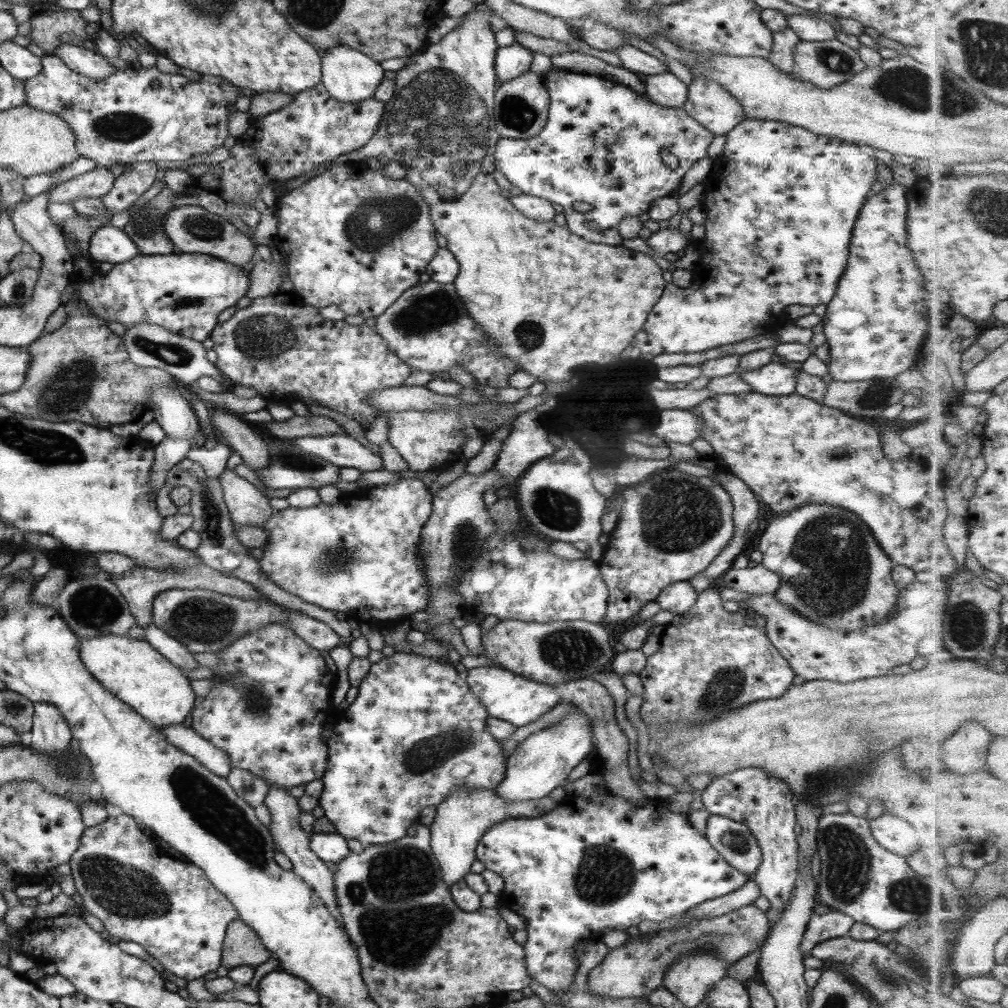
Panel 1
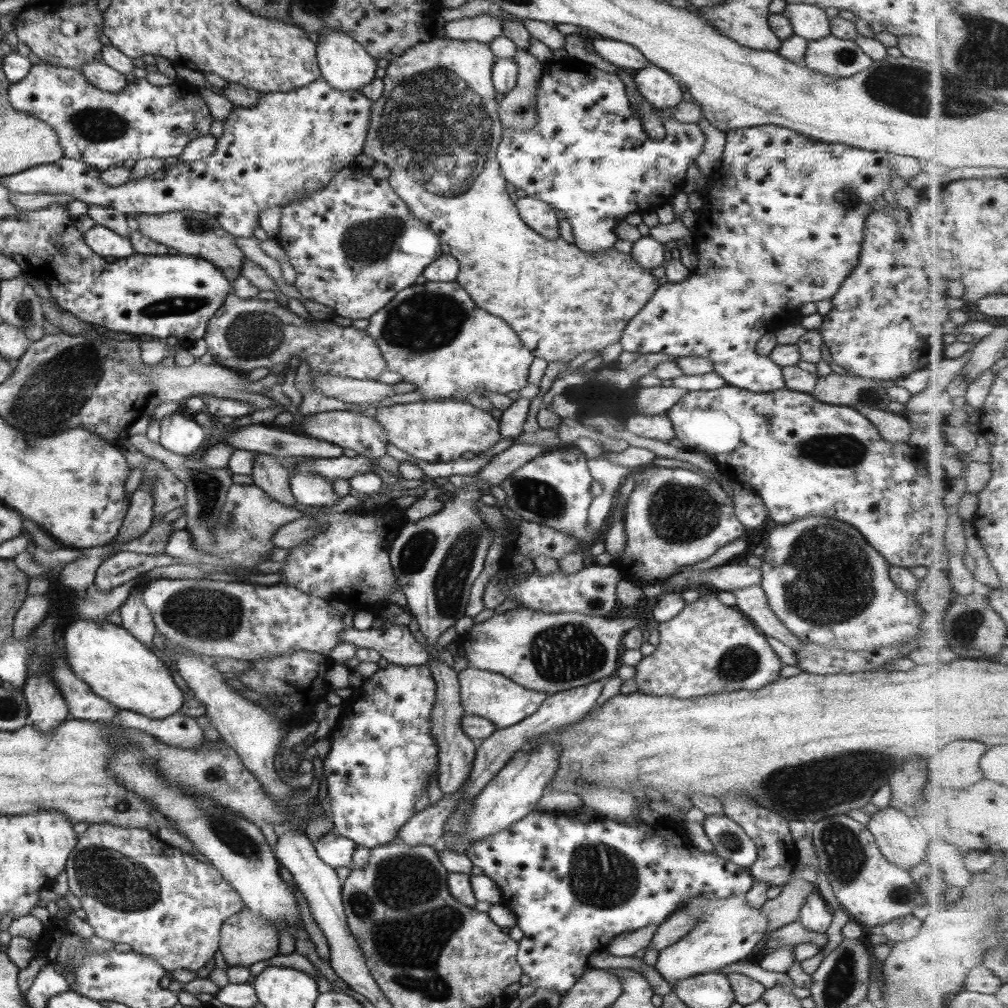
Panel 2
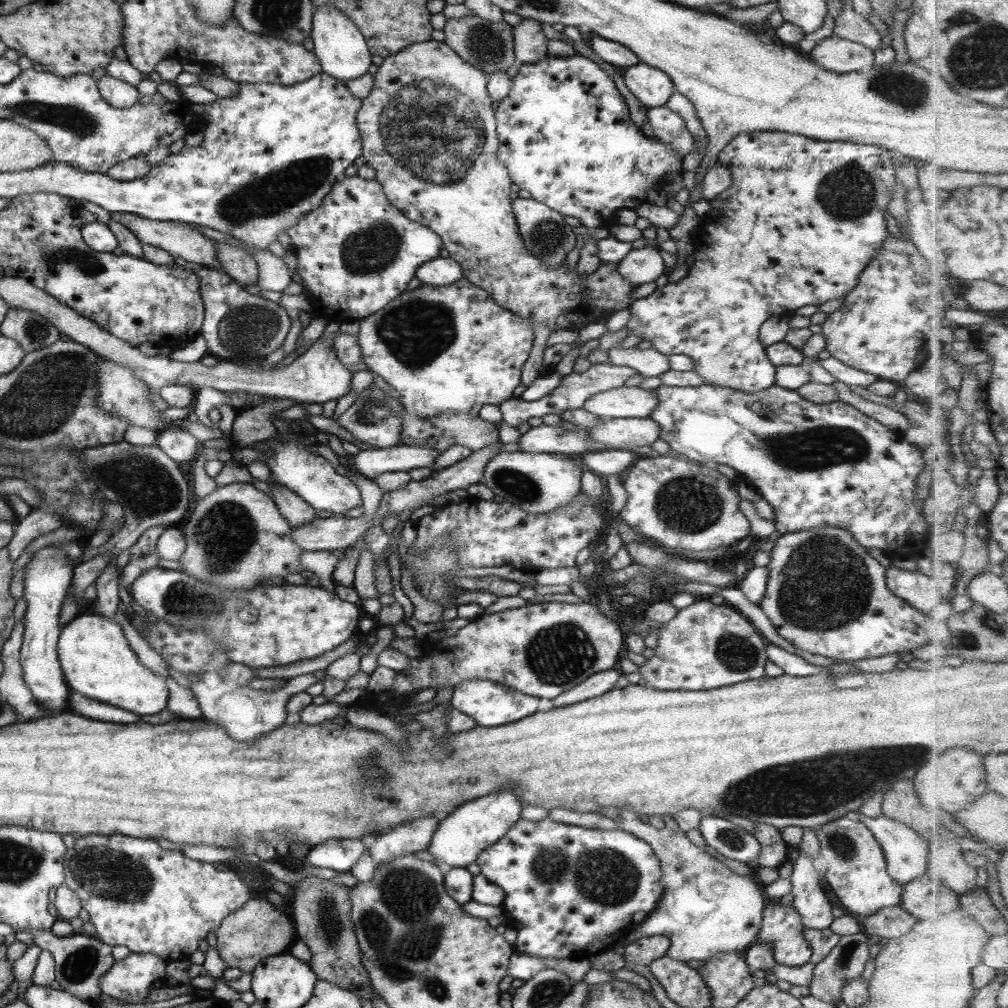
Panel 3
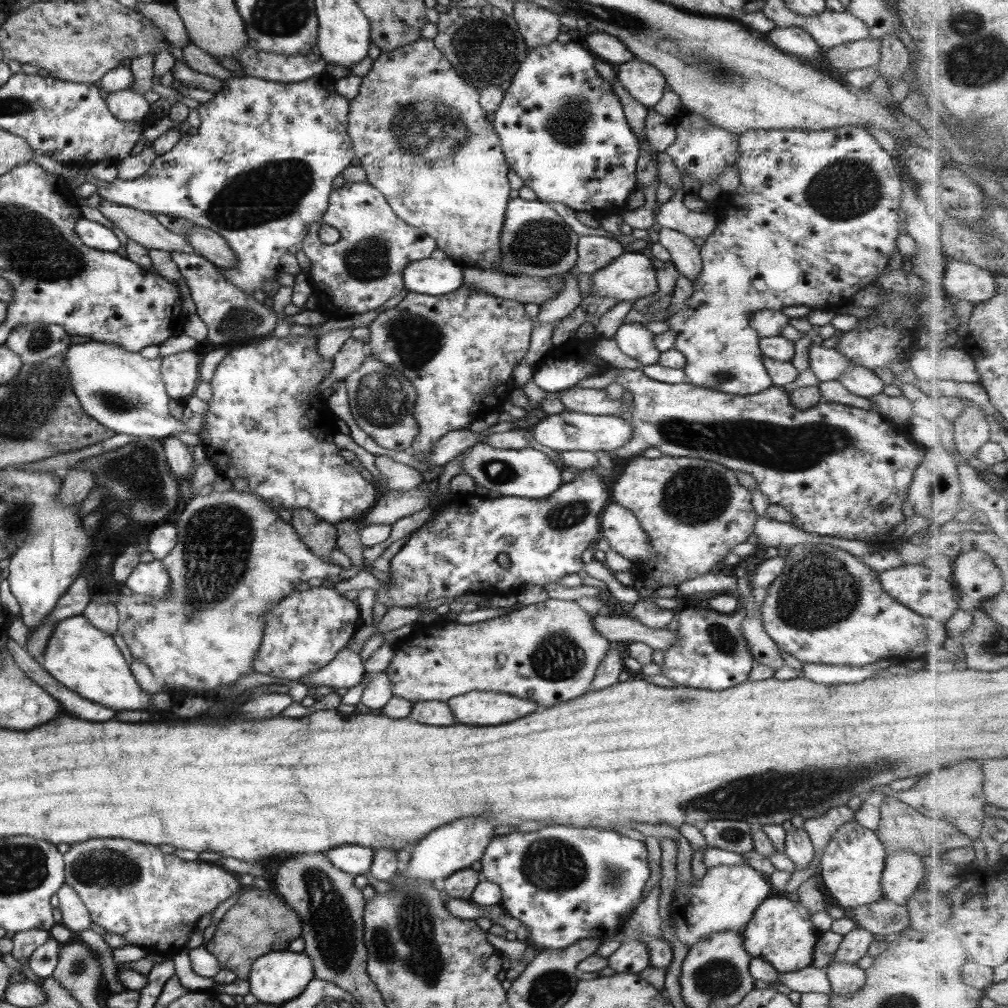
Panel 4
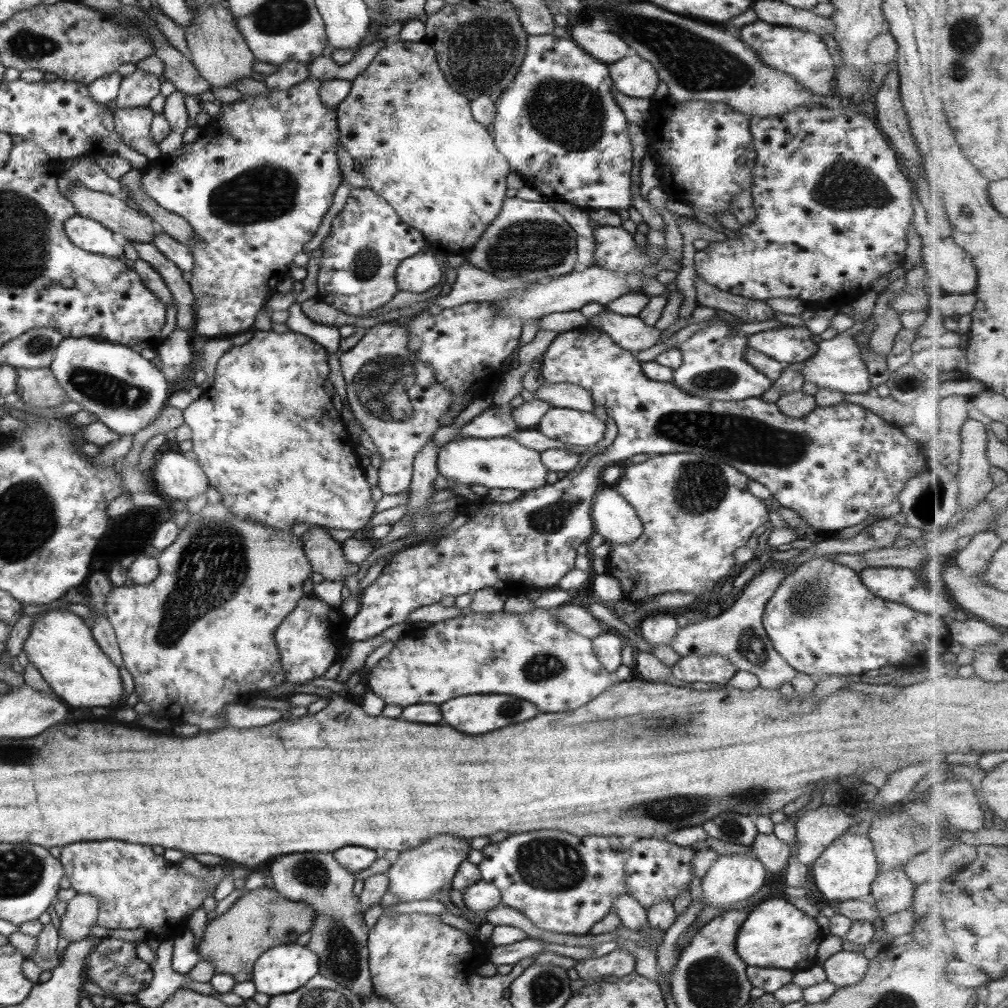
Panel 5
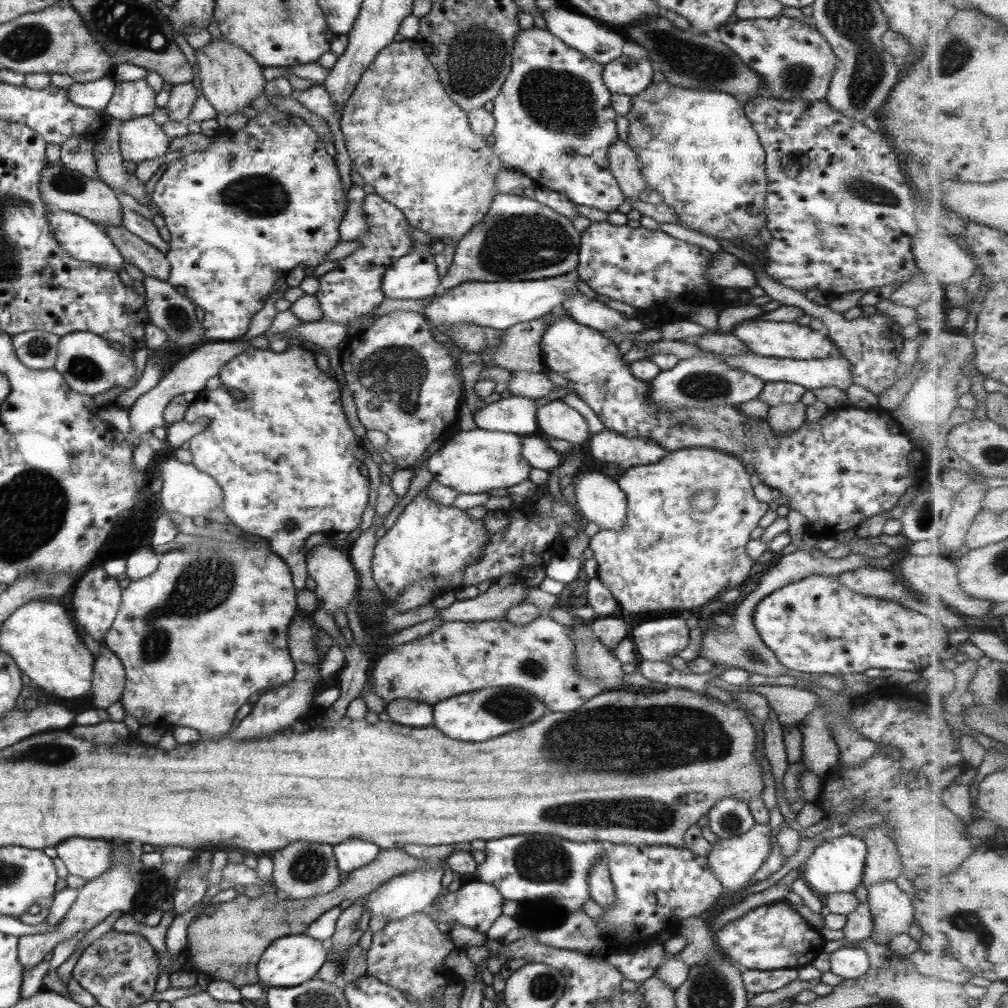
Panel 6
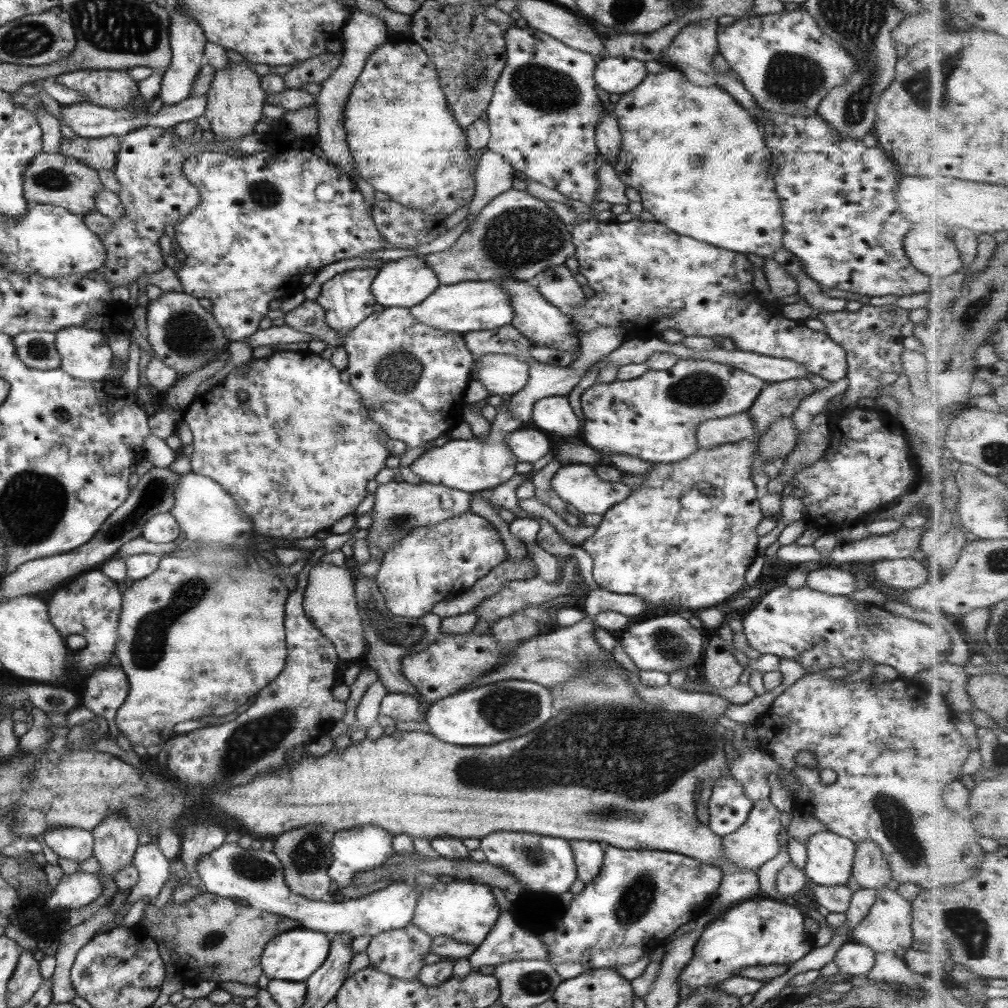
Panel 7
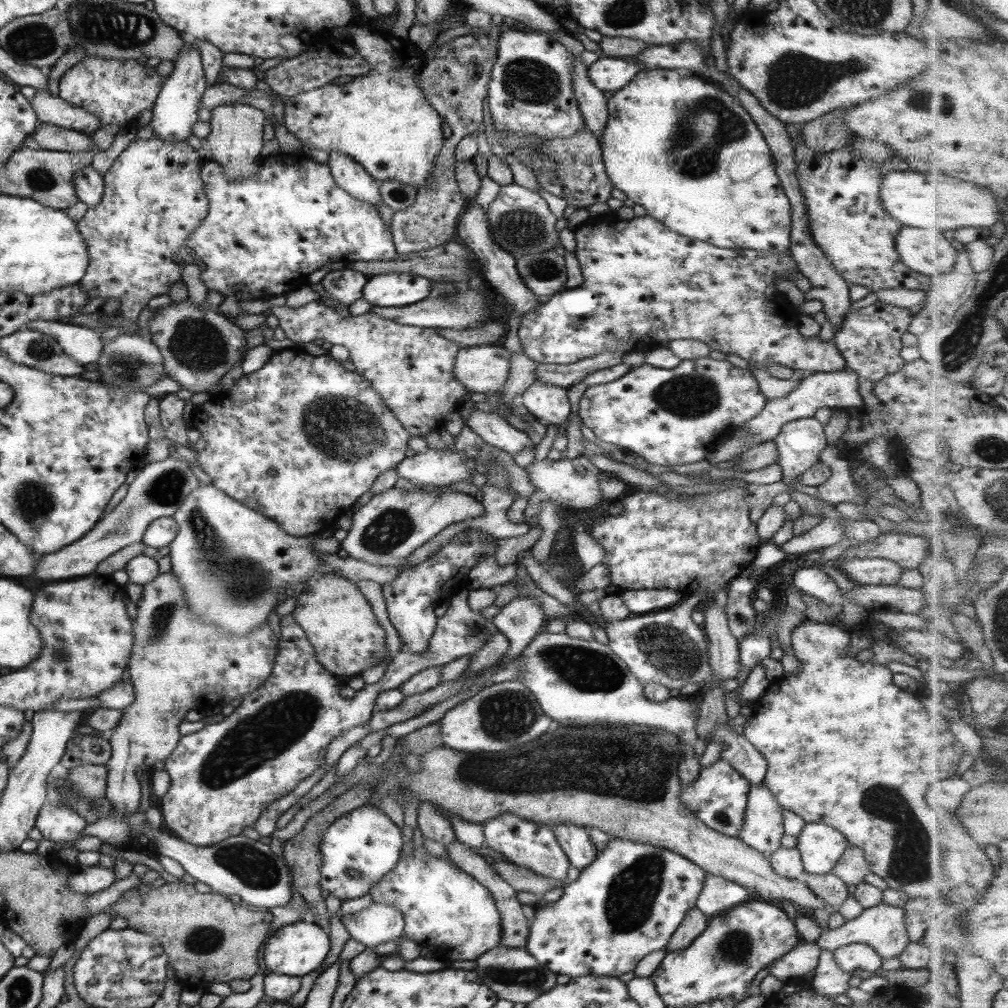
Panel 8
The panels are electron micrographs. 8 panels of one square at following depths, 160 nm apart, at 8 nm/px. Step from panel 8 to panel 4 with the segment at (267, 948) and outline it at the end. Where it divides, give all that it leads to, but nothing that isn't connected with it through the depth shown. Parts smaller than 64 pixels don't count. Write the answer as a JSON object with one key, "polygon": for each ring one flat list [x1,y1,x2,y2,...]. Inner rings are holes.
{"polygon":[[285,949,271,951,256,958,246,980,249,983,249,994,257,997,263,1004,277,1005,299,996,314,977,313,973,311,959,305,953,294,953]]}

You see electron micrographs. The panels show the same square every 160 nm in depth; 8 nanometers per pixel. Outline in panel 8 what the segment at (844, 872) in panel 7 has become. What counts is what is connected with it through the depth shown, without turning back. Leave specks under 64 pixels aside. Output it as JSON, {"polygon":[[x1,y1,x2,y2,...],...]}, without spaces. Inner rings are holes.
{"polygon":[[821,822,806,823,796,840,795,848,807,874,831,873,848,845,837,830]]}

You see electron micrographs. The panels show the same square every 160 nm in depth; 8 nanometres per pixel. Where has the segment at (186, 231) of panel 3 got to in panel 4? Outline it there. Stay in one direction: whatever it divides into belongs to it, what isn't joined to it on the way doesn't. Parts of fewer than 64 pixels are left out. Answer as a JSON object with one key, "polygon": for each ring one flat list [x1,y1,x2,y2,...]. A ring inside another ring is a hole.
{"polygon":[[103,199,99,200,98,210,129,240,143,248,165,252,192,252,183,234,167,230,152,214]]}

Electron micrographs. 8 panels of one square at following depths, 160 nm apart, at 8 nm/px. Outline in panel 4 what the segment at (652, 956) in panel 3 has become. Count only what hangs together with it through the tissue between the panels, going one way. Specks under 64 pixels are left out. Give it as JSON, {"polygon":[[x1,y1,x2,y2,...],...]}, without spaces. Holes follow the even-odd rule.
{"polygon":[[635,940,625,941,606,958,607,968,614,974,636,974,650,966,646,946]]}

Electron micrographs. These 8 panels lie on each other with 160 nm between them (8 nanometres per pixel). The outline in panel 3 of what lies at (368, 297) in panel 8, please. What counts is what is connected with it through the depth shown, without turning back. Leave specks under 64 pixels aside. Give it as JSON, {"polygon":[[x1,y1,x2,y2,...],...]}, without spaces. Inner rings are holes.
{"polygon":[[437,257,421,263,414,272,421,285,449,286,462,278,461,267,452,258]]}

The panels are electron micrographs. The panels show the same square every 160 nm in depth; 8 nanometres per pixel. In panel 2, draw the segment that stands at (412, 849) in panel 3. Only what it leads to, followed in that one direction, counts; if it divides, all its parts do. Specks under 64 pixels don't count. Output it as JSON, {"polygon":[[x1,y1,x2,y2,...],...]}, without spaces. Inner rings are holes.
{"polygon":[[603,680,590,682,589,684,578,686,574,689,563,690,552,695,547,695,542,704,538,706,538,709,523,720,517,722,513,726,497,730,495,729,491,735,481,740,475,749,473,762,471,765,470,773,467,778,462,782,461,797,463,799,471,799,475,797,479,791,481,791,490,778,493,778,497,771,505,766,505,763,509,759,515,756,514,752,521,750,521,746,525,746,527,742,538,734,557,730,561,727,566,727,568,724,577,722,583,715,586,715,591,709,594,708,595,700,601,692,603,686],[443,796,435,804,423,808,420,812,414,812,412,817,399,828,395,841,402,841,407,846,431,846,431,849,435,852,441,850,444,846,444,842,441,840,441,837,443,837,443,823,445,823,445,819,449,819,449,816,451,816,451,810,455,807,455,803,457,803,455,798]]}

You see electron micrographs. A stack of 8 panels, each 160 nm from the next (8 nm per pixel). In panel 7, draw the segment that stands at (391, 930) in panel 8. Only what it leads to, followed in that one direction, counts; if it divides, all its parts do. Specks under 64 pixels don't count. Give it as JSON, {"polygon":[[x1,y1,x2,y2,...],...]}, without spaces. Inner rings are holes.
{"polygon":[[237,841,220,845,213,852,201,856,195,864,195,871,205,893,245,900,254,909,284,916,297,921,303,929,321,934,349,933,351,937,367,935,371,938,386,931,400,930,409,925,413,918,416,894,420,887,414,881,392,882,383,889,355,899,309,900,288,889,282,873,283,866,271,851,244,850,237,846]]}

